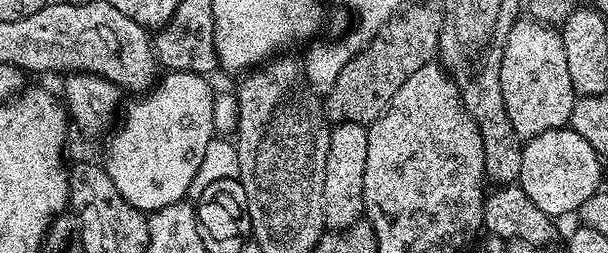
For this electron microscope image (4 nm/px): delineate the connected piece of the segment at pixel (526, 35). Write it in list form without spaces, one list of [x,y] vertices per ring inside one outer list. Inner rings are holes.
[[[533,19],[514,22],[504,43],[500,91],[508,111],[508,123],[512,123],[512,131],[516,131],[518,137],[529,139],[544,135],[544,131],[556,131],[569,126],[576,94],[572,78],[568,75],[568,55],[564,55],[562,35],[557,28]]]

